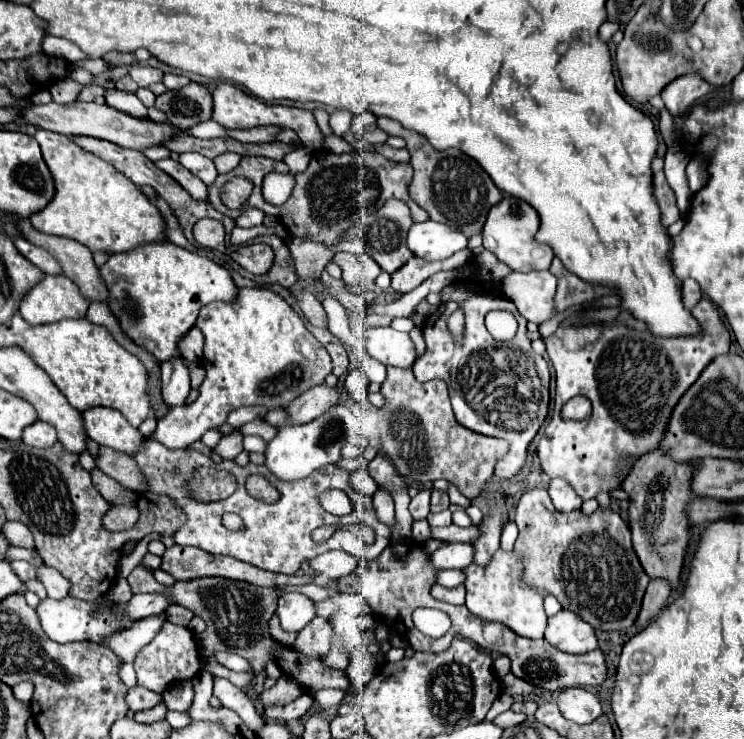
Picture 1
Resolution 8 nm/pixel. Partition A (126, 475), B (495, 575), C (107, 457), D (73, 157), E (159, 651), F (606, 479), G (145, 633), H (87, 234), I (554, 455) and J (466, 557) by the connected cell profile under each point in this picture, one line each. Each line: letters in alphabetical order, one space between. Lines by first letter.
A C
B
D H
E
F I
G
J

